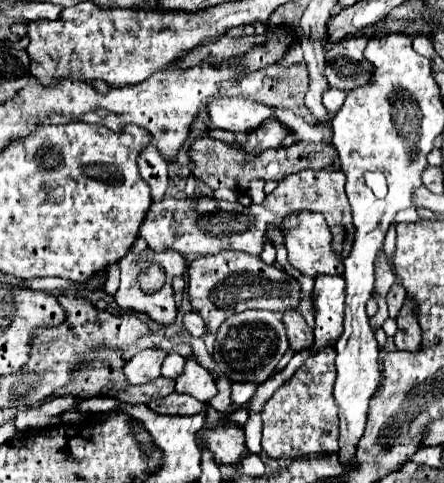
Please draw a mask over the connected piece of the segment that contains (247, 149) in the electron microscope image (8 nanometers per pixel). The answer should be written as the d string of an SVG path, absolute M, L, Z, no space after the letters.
M270 117L258 129L254 129L246 135L246 143L236 145L236 147L240 147L244 153L260 155L266 149L282 147L288 137L290 137L290 129L280 119Z

